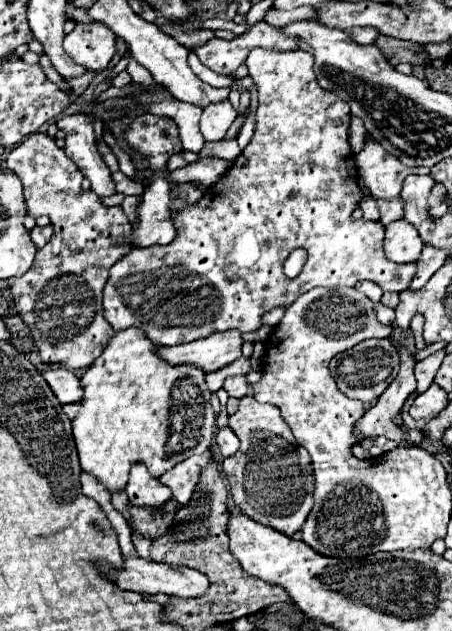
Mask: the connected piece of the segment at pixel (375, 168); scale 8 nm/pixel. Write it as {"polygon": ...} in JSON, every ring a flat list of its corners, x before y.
{"polygon":[[366,135,364,147,360,153,354,155,356,159,356,169,362,179,362,183,370,189,372,197,378,199,392,199,400,195,402,191,402,181,410,173,422,173,426,175,426,167,406,167,396,159,394,155,388,155,384,147,372,137]]}

